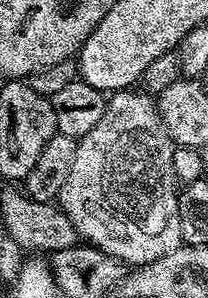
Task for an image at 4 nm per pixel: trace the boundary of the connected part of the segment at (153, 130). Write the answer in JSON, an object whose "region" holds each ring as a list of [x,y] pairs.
{"region":[[[139,88],[114,91],[107,98],[105,116],[101,116],[93,132],[78,139],[75,146],[71,171],[57,202],[84,243],[132,267],[144,266],[146,262],[157,260],[184,245],[181,197],[173,172],[175,146],[167,135],[159,107],[152,95]]]}

